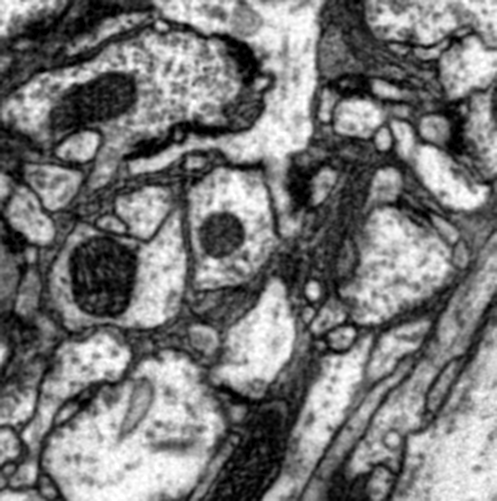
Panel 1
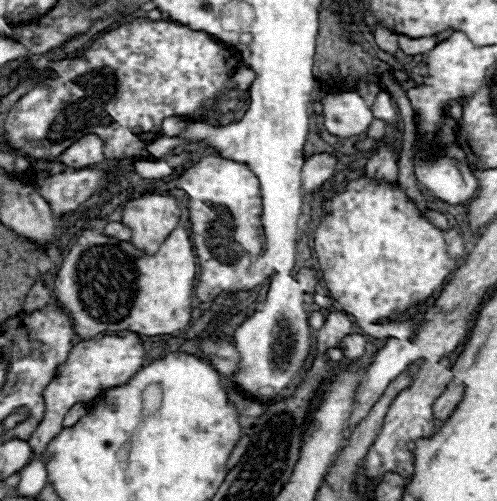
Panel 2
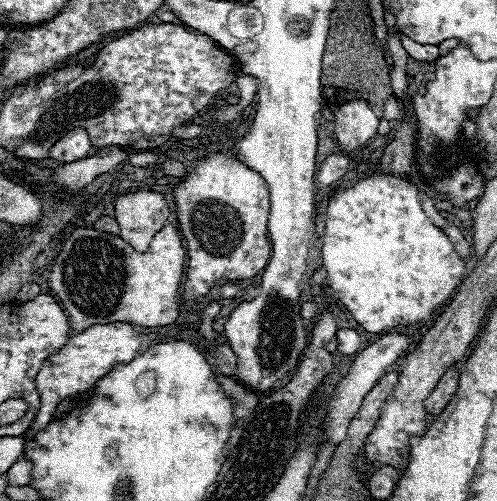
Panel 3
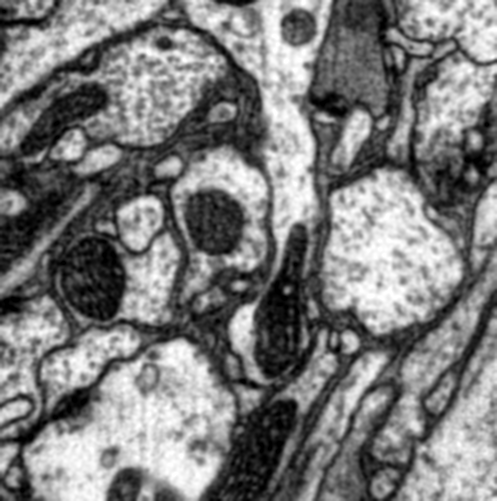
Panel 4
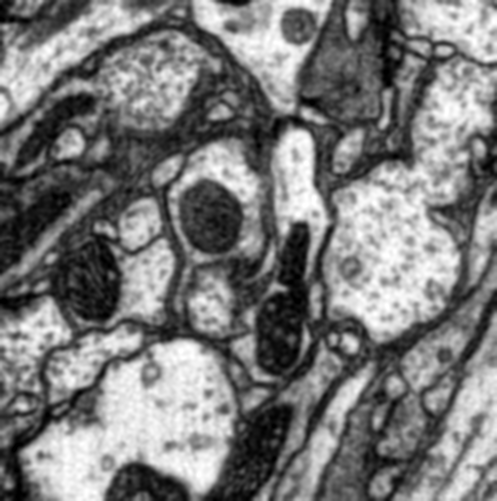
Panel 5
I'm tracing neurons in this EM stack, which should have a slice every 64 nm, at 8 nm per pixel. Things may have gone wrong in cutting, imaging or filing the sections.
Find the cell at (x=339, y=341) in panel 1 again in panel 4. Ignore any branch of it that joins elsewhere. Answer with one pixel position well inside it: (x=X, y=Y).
(x=351, y=343)

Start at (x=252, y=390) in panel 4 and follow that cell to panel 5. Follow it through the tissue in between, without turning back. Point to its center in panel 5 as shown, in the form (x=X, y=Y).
(x=251, y=400)

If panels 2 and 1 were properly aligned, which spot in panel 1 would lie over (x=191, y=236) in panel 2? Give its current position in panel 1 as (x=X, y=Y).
(x=183, y=229)

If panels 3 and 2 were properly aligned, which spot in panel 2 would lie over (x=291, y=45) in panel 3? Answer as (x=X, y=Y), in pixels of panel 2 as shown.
(x=283, y=38)

